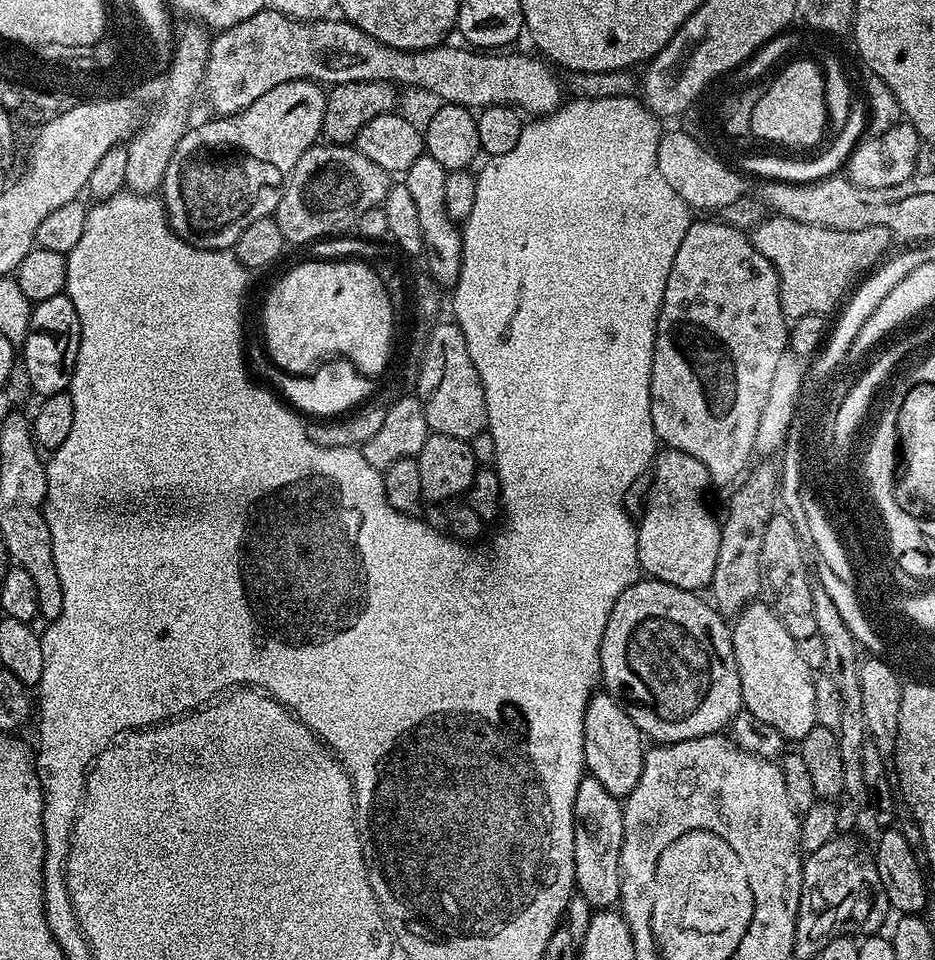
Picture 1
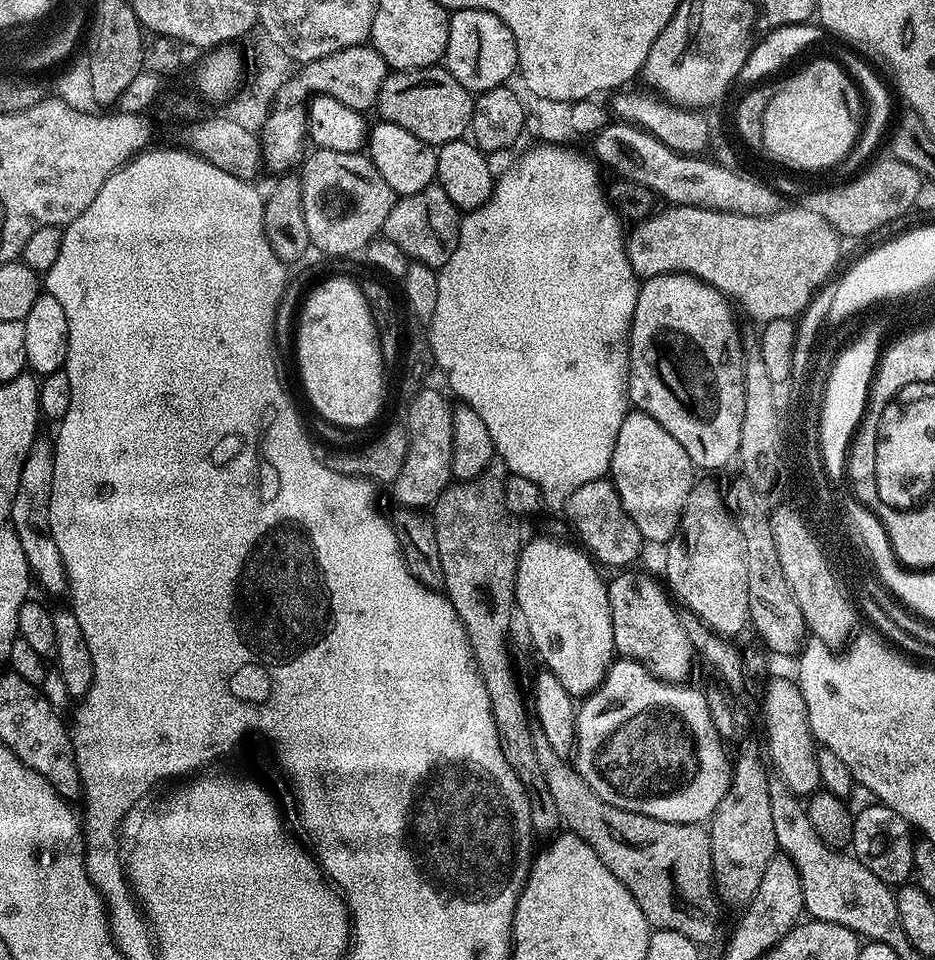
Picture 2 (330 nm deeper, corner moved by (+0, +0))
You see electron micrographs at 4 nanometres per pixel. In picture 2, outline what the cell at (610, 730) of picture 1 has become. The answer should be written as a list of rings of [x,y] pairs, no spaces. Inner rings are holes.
[[[540,536],[529,544],[527,541],[521,547],[516,575],[515,607],[518,609],[519,619],[521,616],[525,626],[528,627],[528,636],[532,639],[541,662],[544,663],[541,665],[552,672],[554,678],[558,678],[558,682],[562,682],[562,686],[572,697],[583,698],[604,681],[604,675],[617,655],[617,650],[605,577],[600,577],[601,569],[597,567],[592,557],[575,543],[572,544],[563,544],[560,540]]]

